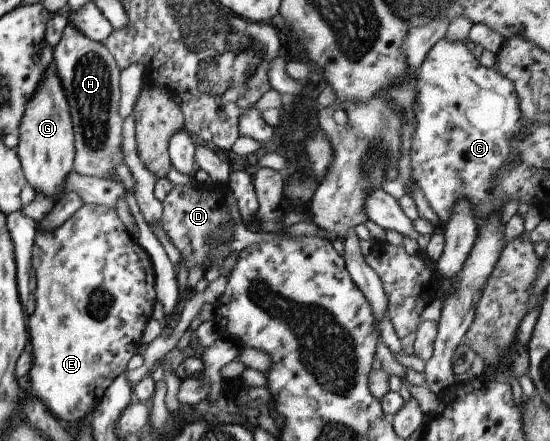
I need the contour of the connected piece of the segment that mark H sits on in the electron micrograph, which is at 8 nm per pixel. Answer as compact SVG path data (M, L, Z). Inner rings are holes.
M67 23L61 40L54 47L53 65L62 81L74 127L74 170L82 176L111 178L115 167L123 162L124 119L119 113L120 75L113 54L104 43L91 41L73 23Z

